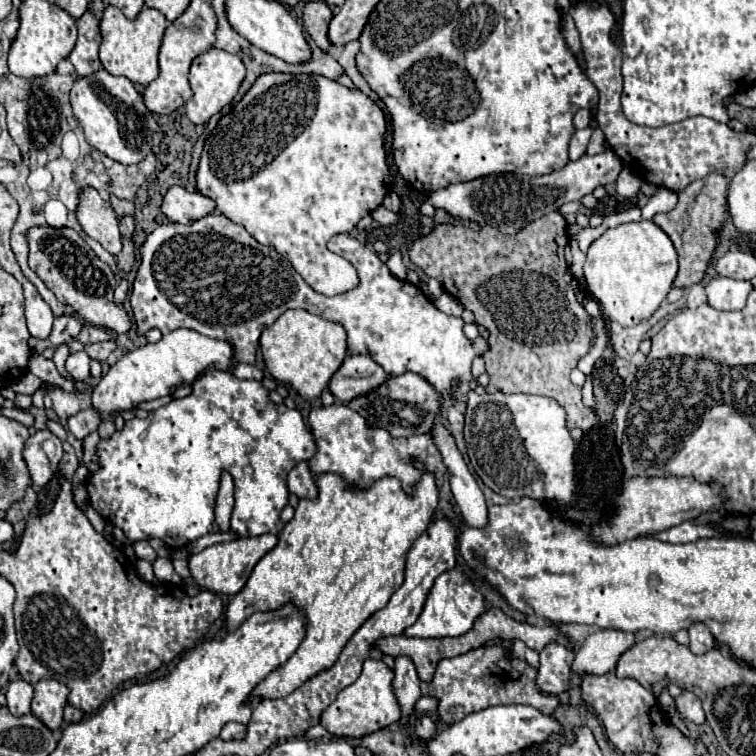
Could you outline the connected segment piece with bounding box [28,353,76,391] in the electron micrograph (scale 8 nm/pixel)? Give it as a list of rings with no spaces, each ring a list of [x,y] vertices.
[[[36,353],[32,355],[28,371],[34,373],[36,377],[40,377],[46,385],[56,385],[56,387],[60,387],[66,391],[76,390],[74,380],[64,379],[64,377],[58,373],[54,361],[52,361],[52,359],[46,359],[46,357],[42,357],[42,355],[36,355]]]

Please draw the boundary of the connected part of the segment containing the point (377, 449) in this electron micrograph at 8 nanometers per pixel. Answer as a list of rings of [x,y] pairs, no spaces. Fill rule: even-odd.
[[[330,405],[330,407],[312,409],[308,415],[308,425],[316,439],[316,453],[312,459],[308,459],[308,467],[314,475],[338,473],[350,485],[360,487],[360,489],[372,485],[380,477],[394,475],[402,481],[404,491],[410,491],[412,483],[420,477],[420,471],[412,467],[410,463],[412,457],[422,459],[426,471],[432,471],[436,477],[446,473],[442,457],[428,435],[394,439],[384,429],[370,429],[366,425],[366,419],[354,413],[352,409],[348,409],[346,405]]]

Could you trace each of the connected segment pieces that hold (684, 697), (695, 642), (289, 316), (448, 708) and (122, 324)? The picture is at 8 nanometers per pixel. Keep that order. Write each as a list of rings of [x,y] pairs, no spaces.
[[[684,691],[680,697],[674,699],[676,701],[676,709],[678,713],[682,715],[682,719],[688,719],[696,725],[704,725],[706,719],[704,719],[704,709],[702,709],[702,703],[700,699],[696,697],[696,693],[692,691]]]
[[[692,623],[688,633],[690,633],[690,645],[688,647],[692,649],[692,653],[706,653],[716,643],[710,629],[704,623]]]
[[[306,309],[284,311],[260,337],[260,349],[266,369],[274,379],[294,387],[302,395],[302,399],[320,397],[330,377],[342,365],[346,347],[346,329],[340,323],[312,315]]]
[[[484,645],[466,655],[442,659],[434,673],[434,679],[428,685],[432,697],[438,697],[438,715],[446,723],[456,723],[464,719],[468,713],[476,713],[480,709],[488,709],[492,705],[532,705],[542,713],[554,711],[558,705],[558,697],[544,695],[534,685],[536,669],[526,665],[520,659],[506,657],[506,651],[496,645]]]
[[[34,227],[28,231],[30,257],[28,265],[38,273],[38,277],[54,291],[54,295],[70,305],[78,315],[98,327],[108,327],[114,333],[128,333],[132,321],[122,305],[112,301],[118,281],[112,269],[96,257],[90,245],[74,229],[54,229],[54,227]]]

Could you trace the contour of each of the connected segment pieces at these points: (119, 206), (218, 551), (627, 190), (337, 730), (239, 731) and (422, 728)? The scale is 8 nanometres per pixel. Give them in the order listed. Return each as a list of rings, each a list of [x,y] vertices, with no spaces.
[[[110,195],[110,203],[112,203],[112,209],[116,211],[118,217],[134,215],[134,203],[132,201],[124,201],[124,199],[118,199],[118,197]]]
[[[264,533],[260,537],[244,537],[244,539],[234,539],[226,543],[216,543],[206,547],[204,551],[196,555],[188,555],[186,551],[180,551],[180,557],[188,557],[190,561],[190,571],[192,577],[198,585],[214,591],[214,593],[224,593],[224,595],[236,595],[244,589],[254,565],[278,543],[278,537],[272,533]]]
[[[624,169],[616,179],[616,193],[622,197],[634,197],[640,191],[640,177],[636,177],[632,171]]]
[[[366,659],[362,675],[350,687],[338,693],[338,697],[322,713],[320,723],[326,727],[330,735],[342,735],[342,737],[354,737],[354,739],[360,739],[362,735],[370,735],[392,723],[398,723],[402,717],[402,711],[400,711],[396,693],[392,689],[392,679],[394,679],[394,671],[386,667],[384,661]]]
[[[226,723],[222,727],[222,733],[220,733],[220,739],[228,741],[228,739],[242,739],[246,735],[246,727],[240,725],[240,723]]]
[[[422,715],[418,721],[416,721],[416,727],[414,727],[414,733],[416,737],[420,739],[432,739],[436,735],[436,721],[430,717],[430,715]]]

